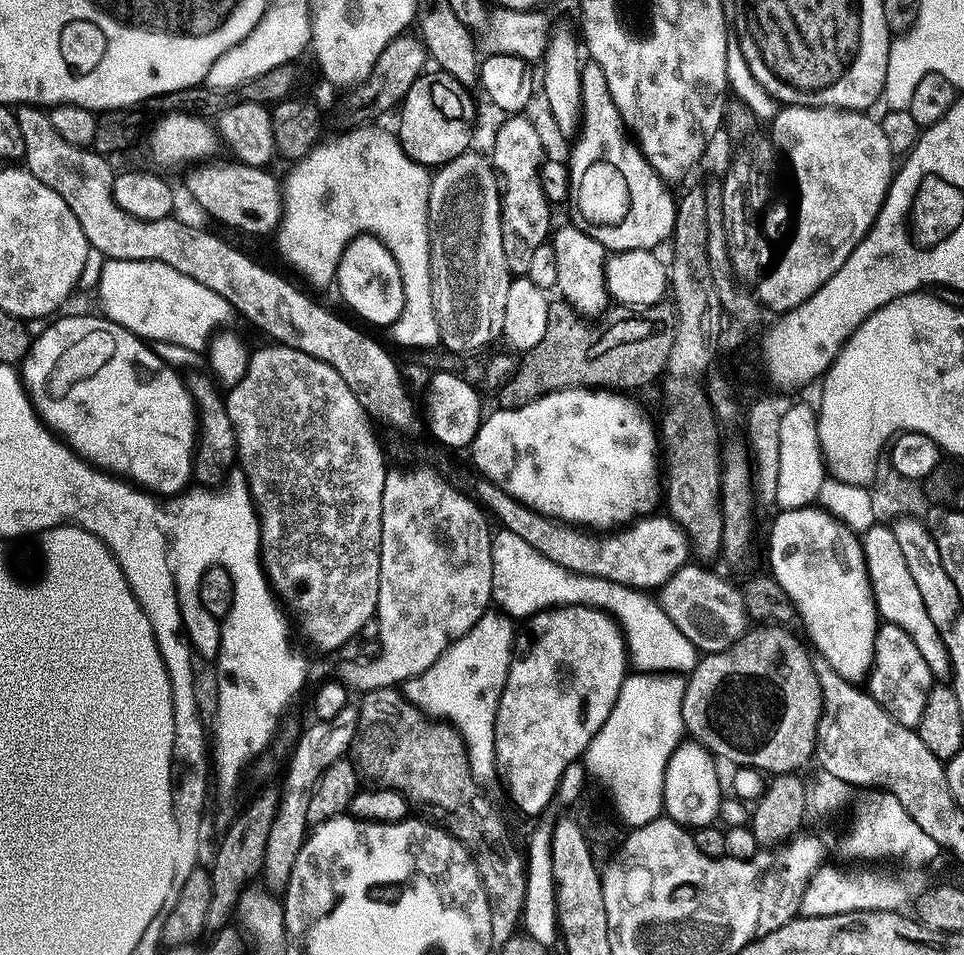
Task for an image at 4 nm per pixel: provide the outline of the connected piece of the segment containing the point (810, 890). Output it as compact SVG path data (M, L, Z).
M825 866L814 874L810 886L806 888L806 898L802 898L800 916L810 918L834 918L851 912L899 912L917 899L918 889L912 880L904 876L891 876L888 872L870 872L864 870L856 873L852 880L840 868Z

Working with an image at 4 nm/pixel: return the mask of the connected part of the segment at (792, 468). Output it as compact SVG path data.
M793 403L782 420L781 473L776 508L789 512L817 503L826 481L826 465L818 438L818 412L808 404Z

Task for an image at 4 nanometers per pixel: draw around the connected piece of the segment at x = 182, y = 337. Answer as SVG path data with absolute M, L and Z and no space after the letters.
M109 260L103 266L98 288L105 317L146 342L154 340L205 353L214 335L229 327L230 320L236 316L230 301L170 265Z

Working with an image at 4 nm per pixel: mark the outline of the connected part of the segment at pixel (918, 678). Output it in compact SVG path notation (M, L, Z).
M884 624L876 639L876 661L866 681L868 695L873 696L890 718L902 722L907 728L919 729L933 687L932 671L918 646L914 646L914 638L910 638L906 630L898 630L898 626Z

